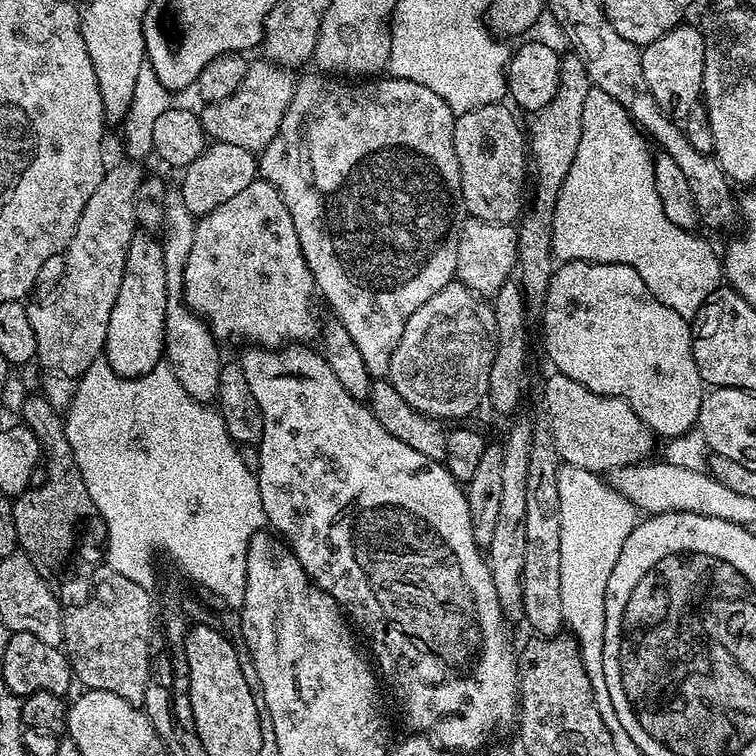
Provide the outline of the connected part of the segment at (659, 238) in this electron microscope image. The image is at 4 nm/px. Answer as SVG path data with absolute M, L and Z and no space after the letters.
M592 87L590 94L586 94L586 106L582 109L582 138L578 138L578 154L574 154L574 166L570 166L570 172L566 174L566 180L562 182L562 188L554 206L552 255L560 262L591 260L594 264L625 264L630 266L634 270L638 270L638 278L642 278L642 282L646 282L650 294L654 294L654 298L658 298L658 302L670 306L674 310L674 314L678 314L682 319L691 321L692 317L698 314L702 302L706 302L706 298L710 298L710 294L715 288L721 287L722 260L718 252L715 252L702 237L696 236L700 234L695 231L682 230L678 226L674 226L674 222L670 222L670 218L666 218L666 213L662 211L662 202L658 202L658 190L654 186L654 166L652 165L654 156L651 151L648 153L648 146L650 147L650 144L645 134L637 128L628 116L627 110L618 102L614 102L614 98L610 98L610 94Z

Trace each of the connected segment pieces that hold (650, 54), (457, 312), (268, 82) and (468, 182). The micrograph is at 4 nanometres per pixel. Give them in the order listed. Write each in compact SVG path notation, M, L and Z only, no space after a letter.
M682 22L672 28L662 38L643 45L642 74L650 85L650 94L658 101L658 106L667 116L683 122L690 110L698 107L704 90L704 33L699 27L691 28Z
M453 282L438 290L438 294L418 306L418 310L414 310L410 322L406 322L406 330L402 330L398 350L394 350L394 358L390 358L387 379L392 381L394 390L403 392L406 402L413 404L418 411L444 422L460 422L480 403L485 403L495 349L496 323L491 303L485 297L471 292L465 284Z
M267 58L252 60L248 65L248 73L230 98L222 98L222 102L205 103L198 115L204 126L204 135L209 141L230 146L242 146L242 150L261 153L264 147L278 134L278 126L282 126L282 118L286 118L286 110L290 106L290 98L296 89L296 80L289 69L277 66Z
M501 102L487 104L478 110L470 110L466 114L456 116L454 154L458 154L464 210L469 217L495 224L512 224L519 221L522 215L520 195L523 192L525 195L526 192L526 169L529 167L530 157L526 151L525 129L516 121L515 115L517 116L517 113L507 103Z

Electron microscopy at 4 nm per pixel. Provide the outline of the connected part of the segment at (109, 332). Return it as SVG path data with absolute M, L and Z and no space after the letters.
M138 230L130 242L130 250L126 254L126 270L122 274L122 290L118 290L118 302L114 302L114 310L110 310L110 322L106 330L106 342L103 355L119 376L144 376L161 363L164 356L164 323L166 322L166 262L164 261L164 245L156 240L151 231Z

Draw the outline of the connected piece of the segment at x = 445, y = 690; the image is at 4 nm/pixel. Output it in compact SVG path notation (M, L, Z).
M293 342L275 350L252 346L247 351L244 357L239 357L238 362L244 367L246 382L250 382L250 390L254 393L254 398L258 398L258 406L262 406L264 429L258 445L260 470L256 473L256 481L262 494L262 510L267 527L292 549L298 562L302 562L302 570L306 570L313 584L317 584L323 592L330 594L330 598L339 602L347 619L355 625L358 632L360 627L359 635L368 639L374 660L376 655L375 663L378 665L383 683L388 683L396 691L396 704L400 707L405 722L412 727L409 729L428 730L424 728L434 727L439 720L444 720L447 716L457 716L460 719L461 746L468 752L474 751L475 748L483 749L484 739L503 720L508 720L511 716L513 719L517 715L520 687L516 681L517 653L514 648L512 652L512 644L506 638L506 617L500 609L498 596L494 594L494 582L490 578L485 553L474 542L474 530L470 526L470 506L464 497L461 481L455 480L441 461L426 458L426 454L410 450L406 442L398 442L398 438L394 438L394 434L390 434L386 426L382 426L382 422L374 418L367 403L346 394L346 386L338 382L334 370L330 370L330 366L317 349L315 352L307 343Z

